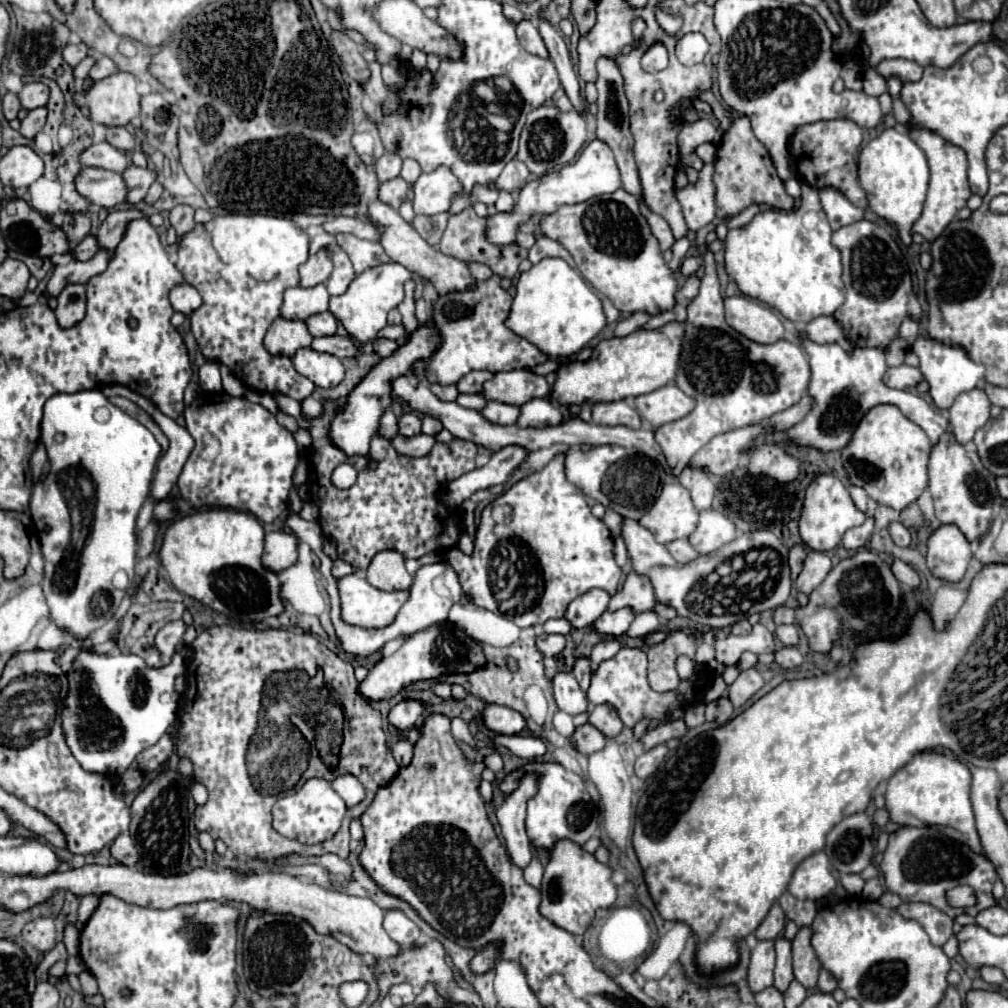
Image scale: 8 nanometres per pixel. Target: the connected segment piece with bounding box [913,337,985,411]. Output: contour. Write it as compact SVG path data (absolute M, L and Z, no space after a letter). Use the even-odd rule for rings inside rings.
M917 337L913 351L917 353L917 357L921 359L921 373L925 377L925 381L929 383L929 395L933 397L933 403L937 405L937 409L945 411L953 405L955 397L963 391L971 391L975 387L983 387L985 385L985 367L971 361L967 357L967 353L959 347L947 347L939 341L927 339L927 337Z

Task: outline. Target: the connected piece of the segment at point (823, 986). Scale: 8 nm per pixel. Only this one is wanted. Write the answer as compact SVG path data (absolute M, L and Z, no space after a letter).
M821 969L817 989L819 989L821 993L833 993L833 991L837 989L837 981L835 981L835 977L831 977L831 973L827 973L825 969Z

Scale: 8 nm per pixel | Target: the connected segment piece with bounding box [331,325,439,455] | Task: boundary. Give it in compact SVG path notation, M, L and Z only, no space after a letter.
M433 325L419 327L411 335L411 341L407 345L401 345L397 349L397 353L393 353L391 357L381 359L369 371L369 375L351 391L351 395L343 403L343 413L339 417L335 417L335 421L331 423L331 439L335 441L335 445L339 445L339 449L343 449L347 455L367 455L369 453L369 441L379 427L379 417L391 403L391 381L393 381L393 377L411 373L411 363L415 359L421 359L421 357L429 359L437 347L439 347L437 329Z

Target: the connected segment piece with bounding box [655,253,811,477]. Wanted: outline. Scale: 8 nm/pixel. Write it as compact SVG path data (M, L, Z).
M705 253L703 259L705 275L701 279L699 295L687 307L685 331L681 337L683 351L675 377L675 385L695 399L695 409L683 419L655 429L655 439L673 467L675 477L679 477L679 473L687 467L687 461L715 435L757 425L795 405L811 377L807 355L797 343L781 339L771 345L761 345L749 341L727 325L713 253Z

